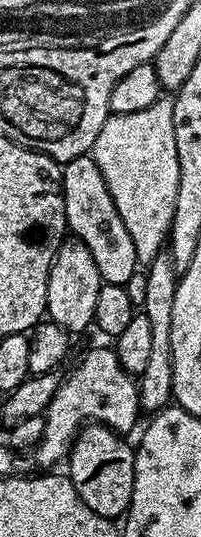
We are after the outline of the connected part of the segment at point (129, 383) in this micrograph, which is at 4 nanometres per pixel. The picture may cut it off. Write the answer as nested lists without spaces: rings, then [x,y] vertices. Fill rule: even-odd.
[[[109,346],[94,347],[74,368],[70,376],[63,378],[58,384],[58,392],[52,397],[52,401],[46,407],[45,420],[46,428],[42,439],[32,448],[34,463],[38,469],[54,469],[58,462],[69,456],[70,448],[74,446],[74,439],[78,436],[79,430],[92,423],[100,423],[104,427],[111,427],[113,431],[127,433],[138,423],[140,408],[138,406],[138,385],[135,376],[128,374],[120,365],[118,355]]]

